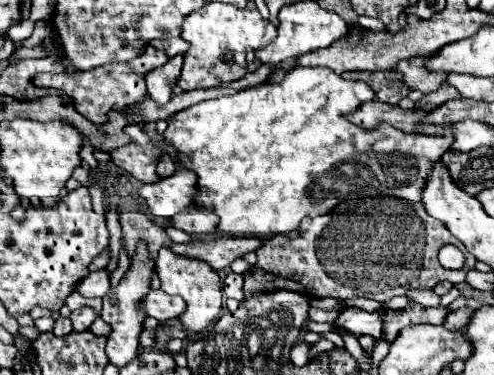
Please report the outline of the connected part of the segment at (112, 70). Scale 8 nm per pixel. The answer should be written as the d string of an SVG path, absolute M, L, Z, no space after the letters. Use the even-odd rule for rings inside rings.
M147 47L139 57L131 61L117 61L117 63L107 63L89 71L63 71L57 75L51 73L39 73L31 79L35 87L55 87L61 89L65 95L69 95L75 101L77 111L87 117L93 123L103 123L107 119L107 113L113 109L119 109L121 105L143 101L147 95L143 73L163 65L167 61L167 55L159 49Z

